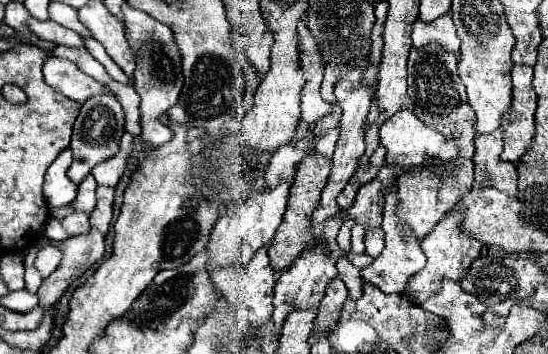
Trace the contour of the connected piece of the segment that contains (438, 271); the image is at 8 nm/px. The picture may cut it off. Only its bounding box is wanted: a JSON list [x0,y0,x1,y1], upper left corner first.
[404,206,482,306]

